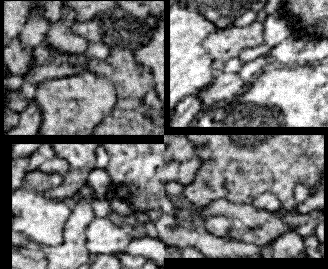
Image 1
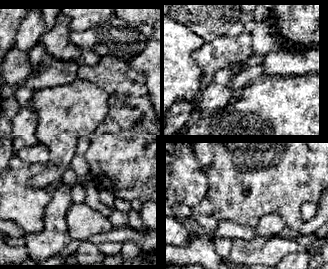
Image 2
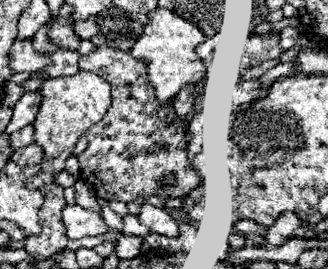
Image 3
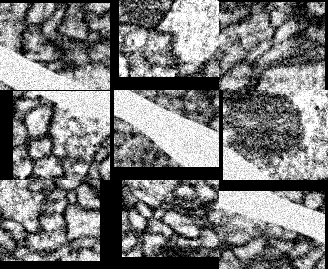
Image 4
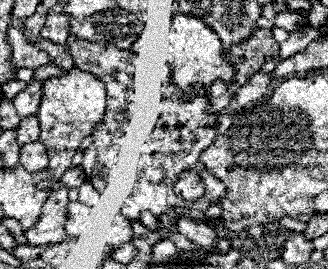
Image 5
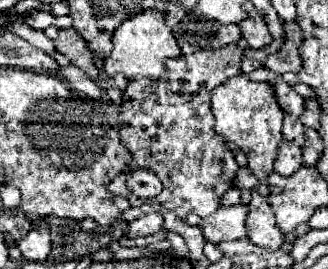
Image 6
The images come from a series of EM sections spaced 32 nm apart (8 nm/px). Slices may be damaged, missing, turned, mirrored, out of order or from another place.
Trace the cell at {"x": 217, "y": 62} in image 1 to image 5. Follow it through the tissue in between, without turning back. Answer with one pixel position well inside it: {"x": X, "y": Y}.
{"x": 245, "y": 58}

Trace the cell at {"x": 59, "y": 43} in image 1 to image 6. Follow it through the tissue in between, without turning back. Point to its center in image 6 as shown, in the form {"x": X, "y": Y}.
{"x": 254, "y": 31}

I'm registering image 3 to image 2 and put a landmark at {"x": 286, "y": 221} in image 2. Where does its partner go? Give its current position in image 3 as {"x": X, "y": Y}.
{"x": 304, "y": 217}

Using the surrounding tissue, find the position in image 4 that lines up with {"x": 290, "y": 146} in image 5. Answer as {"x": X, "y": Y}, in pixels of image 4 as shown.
{"x": 283, "y": 135}

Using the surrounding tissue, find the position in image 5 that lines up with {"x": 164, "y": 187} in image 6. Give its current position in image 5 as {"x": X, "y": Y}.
{"x": 171, "y": 190}

